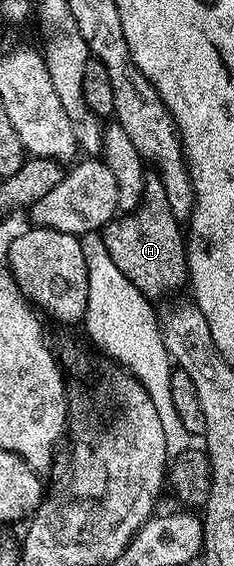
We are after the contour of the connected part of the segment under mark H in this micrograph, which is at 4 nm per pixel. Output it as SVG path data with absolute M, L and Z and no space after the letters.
M151 170L145 175L145 190L143 191L143 203L134 212L116 215L108 221L101 235L105 242L105 250L109 250L109 258L113 258L117 270L137 286L143 295L148 298L163 296L166 292L175 292L179 287L188 283L187 275L187 246L185 243L185 232L181 229L180 221L169 210L169 197L165 194L165 186L161 186L161 178L158 172Z

